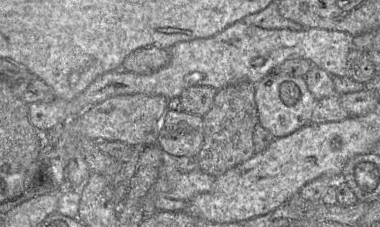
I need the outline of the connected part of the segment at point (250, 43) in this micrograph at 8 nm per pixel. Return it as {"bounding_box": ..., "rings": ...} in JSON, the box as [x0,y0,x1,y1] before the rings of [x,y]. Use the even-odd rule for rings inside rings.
{"bounding_box":[28,21,353,133],"rings":[[[237,21],[212,37],[176,43],[169,49],[169,63],[155,72],[140,74],[117,69],[97,77],[72,100],[55,98],[47,103],[28,104],[29,119],[39,132],[51,133],[57,124],[111,97],[145,94],[172,99],[191,86],[210,86],[219,90],[240,82],[256,84],[289,58],[304,58],[331,76],[347,77],[347,56],[353,48],[352,39],[353,36],[340,31],[263,29]]]}

